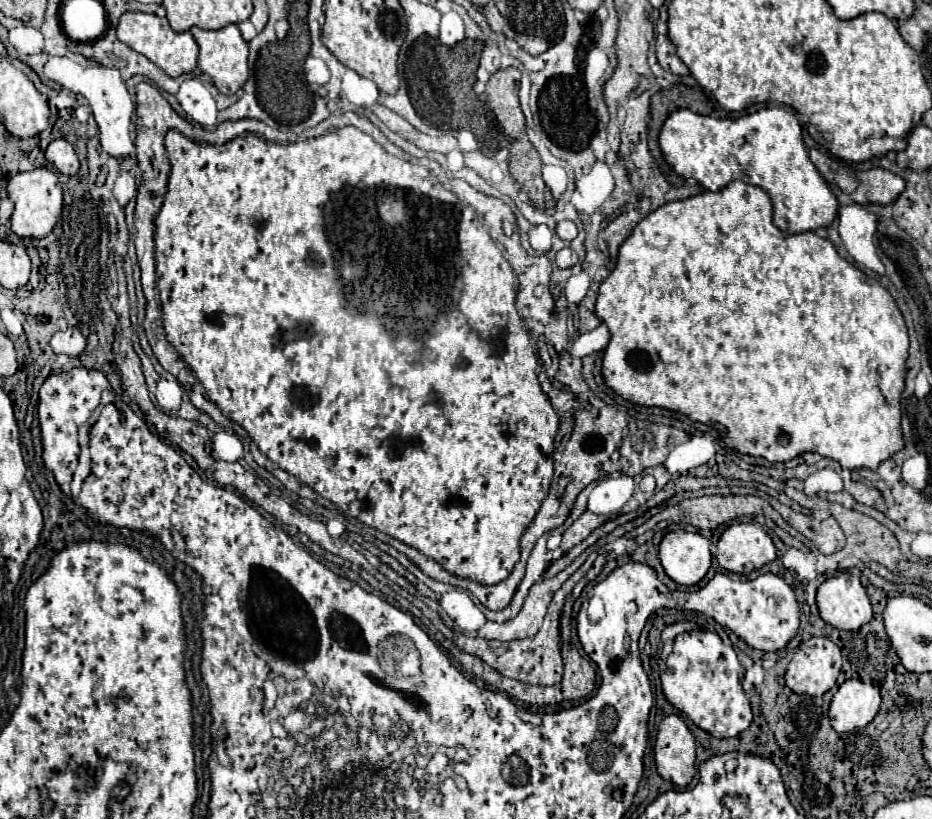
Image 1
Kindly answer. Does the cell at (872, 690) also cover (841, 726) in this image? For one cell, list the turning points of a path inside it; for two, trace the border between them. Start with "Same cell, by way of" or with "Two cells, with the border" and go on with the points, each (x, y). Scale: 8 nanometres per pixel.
Same cell, by way of (854, 707)

